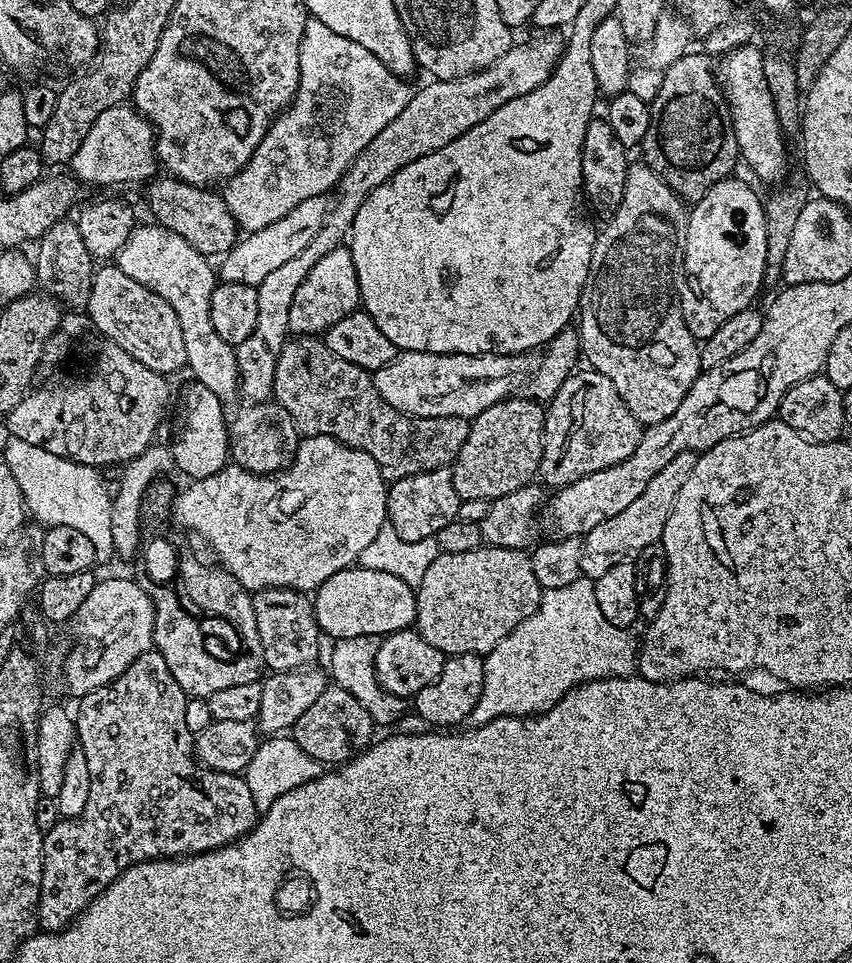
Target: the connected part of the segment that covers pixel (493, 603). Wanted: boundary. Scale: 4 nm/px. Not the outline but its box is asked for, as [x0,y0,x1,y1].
[415,546,541,657]

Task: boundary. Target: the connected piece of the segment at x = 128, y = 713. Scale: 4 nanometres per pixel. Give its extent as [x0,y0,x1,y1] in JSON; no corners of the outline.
[38,650,258,932]

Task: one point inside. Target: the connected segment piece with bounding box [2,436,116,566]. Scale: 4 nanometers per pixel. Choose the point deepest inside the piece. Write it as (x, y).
(56, 492)

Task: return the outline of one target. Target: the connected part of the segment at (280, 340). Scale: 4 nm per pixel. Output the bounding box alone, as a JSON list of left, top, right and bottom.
[235,34,562,402]

